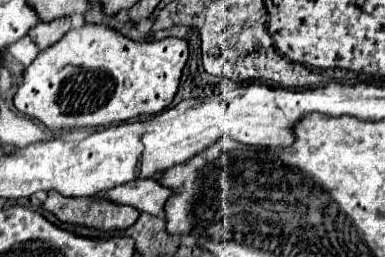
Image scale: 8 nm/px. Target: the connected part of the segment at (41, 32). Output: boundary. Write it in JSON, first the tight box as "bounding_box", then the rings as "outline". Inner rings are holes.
{"bounding_box":[28,19,70,51],"outline":[[[70,19],[66,21],[50,21],[50,23],[38,23],[36,29],[30,29],[28,37],[38,45],[40,51],[52,47],[54,43],[58,43],[66,31],[70,29]]]}

